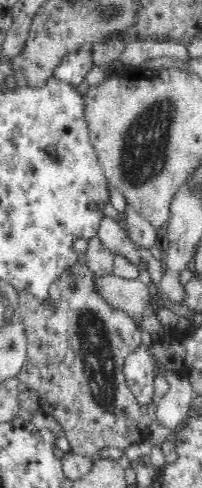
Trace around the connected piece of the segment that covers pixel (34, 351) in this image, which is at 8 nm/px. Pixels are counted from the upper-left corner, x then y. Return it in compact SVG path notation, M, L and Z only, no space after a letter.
M75 263L57 277L49 288L49 302L35 298L29 292L19 296L22 322L27 335L27 359L17 382L23 382L29 389L37 391L40 410L49 419L55 419L69 441L70 452L85 455L92 460L99 457L101 449L117 447L124 450L133 444L146 441L150 437L149 425L155 420L155 409L168 392L169 384L165 377L158 375L154 381L152 400L142 404L126 382L123 371L125 356L142 341L139 324L133 316L111 307L101 299L92 285L93 272L86 264Z

